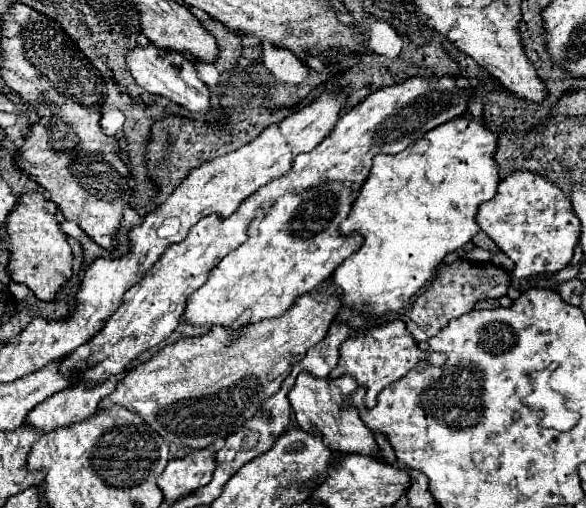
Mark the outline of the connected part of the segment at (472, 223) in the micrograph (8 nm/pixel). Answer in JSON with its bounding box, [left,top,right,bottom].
[331,117,499,319]

